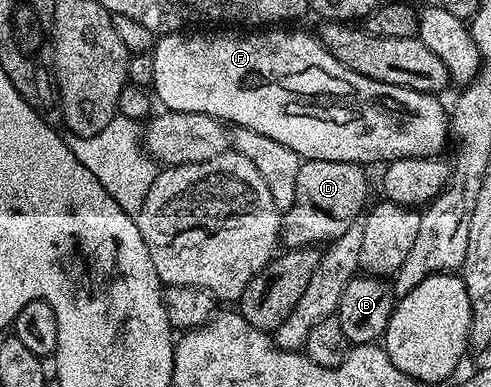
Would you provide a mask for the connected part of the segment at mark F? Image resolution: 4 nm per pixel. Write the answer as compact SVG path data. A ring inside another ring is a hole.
M264 28L259 32L232 32L236 34L192 34L177 32L166 34L155 39L156 47L150 50L154 60L154 80L151 89L157 103L161 102L164 110L174 112L198 112L206 116L219 118L225 124L242 130L253 130L262 136L270 136L270 140L278 140L278 144L286 144L286 148L299 154L301 159L307 160L338 160L339 162L368 162L390 163L399 158L435 158L441 153L447 142L450 142L450 114L434 94L423 94L414 88L402 88L398 84L382 84L378 80L370 80L366 76L358 76L346 64L338 64L334 56L320 43L315 33L307 34L304 30L288 30L292 28Z

